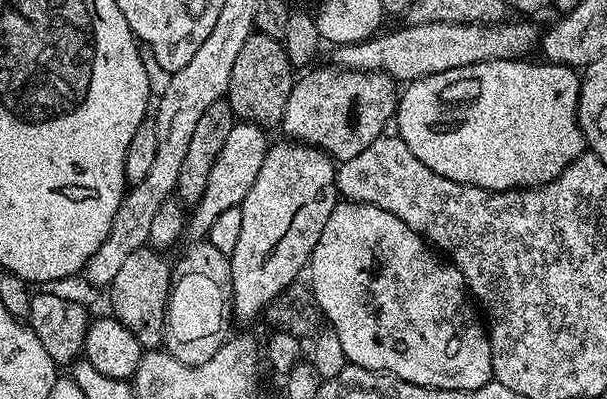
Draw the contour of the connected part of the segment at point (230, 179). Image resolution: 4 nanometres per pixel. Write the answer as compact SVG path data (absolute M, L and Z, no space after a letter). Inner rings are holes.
M236 122L233 133L229 133L221 154L213 164L209 173L209 185L205 185L205 193L199 203L194 204L189 215L189 231L195 237L205 237L225 209L233 209L242 203L245 193L253 189L253 181L257 181L257 172L261 169L261 161L265 161L265 153L269 146L268 132L255 123Z

